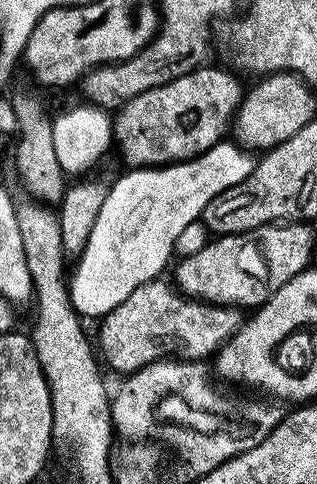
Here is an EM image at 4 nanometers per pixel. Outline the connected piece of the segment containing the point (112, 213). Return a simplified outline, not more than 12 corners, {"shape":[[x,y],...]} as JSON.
{"shape":[[224,139],[110,182],[69,273],[80,318],[156,280],[177,235],[255,170]]}

